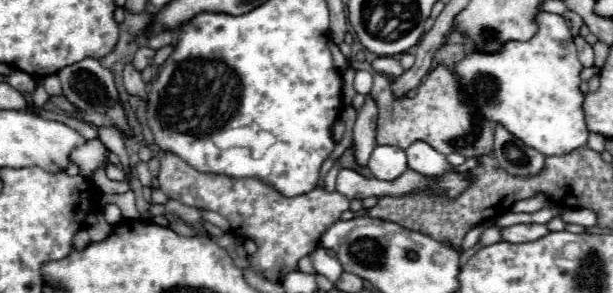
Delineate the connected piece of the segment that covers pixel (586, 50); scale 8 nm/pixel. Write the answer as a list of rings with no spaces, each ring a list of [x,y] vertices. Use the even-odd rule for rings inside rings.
[[[578,36],[574,42],[576,42],[576,48],[578,48],[578,58],[580,58],[580,62],[582,62],[584,66],[594,66],[592,46],[590,46],[582,36]]]

